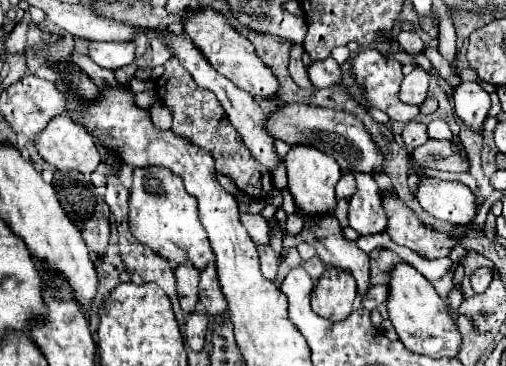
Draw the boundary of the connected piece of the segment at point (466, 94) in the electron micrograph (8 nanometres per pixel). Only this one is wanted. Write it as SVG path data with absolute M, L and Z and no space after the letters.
M473 80L473 82L461 82L455 88L453 94L453 102L455 102L455 110L457 116L475 132L483 134L483 120L487 118L489 112L489 94L483 90L483 86Z

